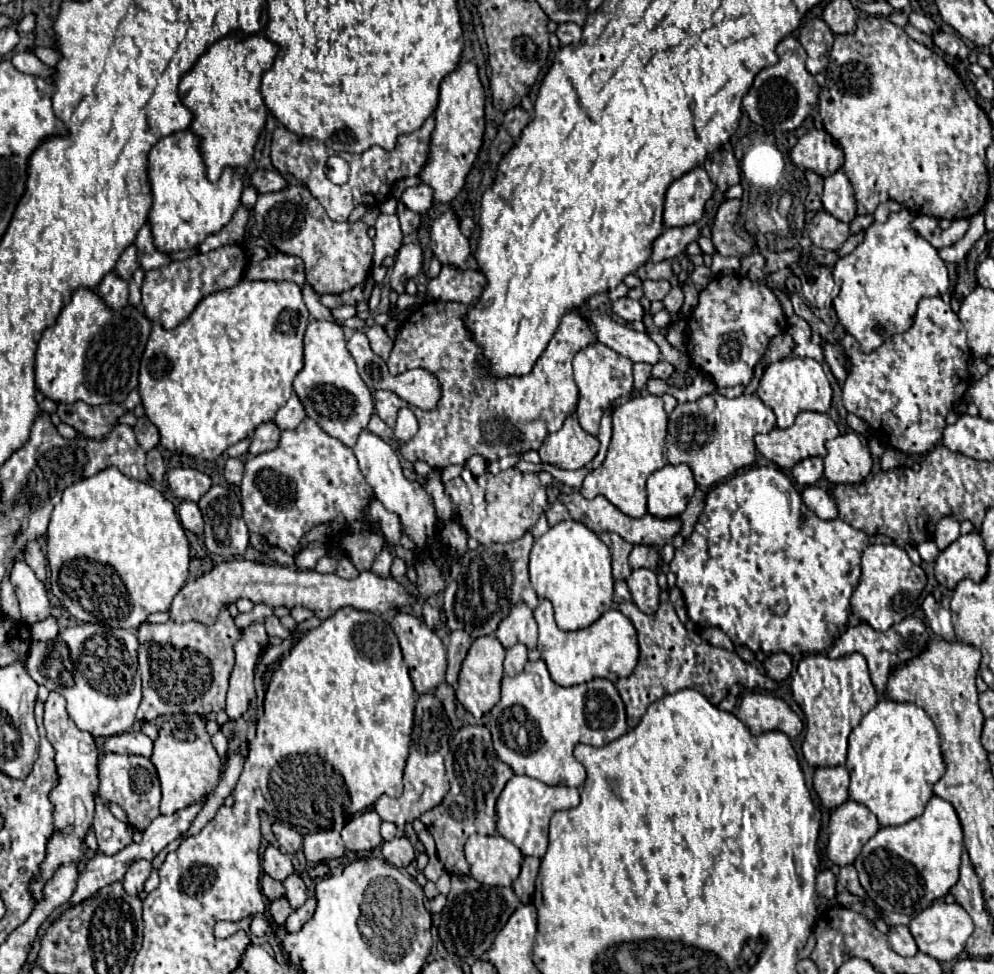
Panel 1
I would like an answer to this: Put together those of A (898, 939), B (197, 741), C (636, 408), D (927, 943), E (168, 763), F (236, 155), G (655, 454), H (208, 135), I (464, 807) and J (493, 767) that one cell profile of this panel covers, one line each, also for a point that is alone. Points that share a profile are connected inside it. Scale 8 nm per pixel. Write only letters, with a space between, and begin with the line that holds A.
A
B E
C G
D
F H
I J

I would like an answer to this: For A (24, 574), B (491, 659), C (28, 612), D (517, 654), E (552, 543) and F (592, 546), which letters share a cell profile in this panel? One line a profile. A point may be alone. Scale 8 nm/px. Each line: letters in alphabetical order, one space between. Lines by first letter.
A C
B
D
E F

